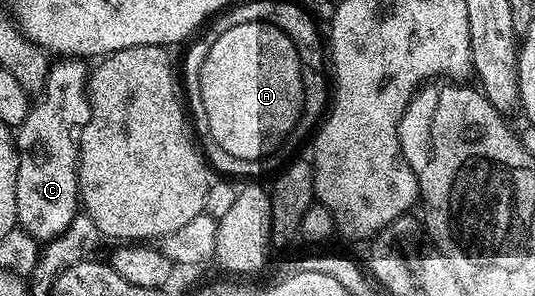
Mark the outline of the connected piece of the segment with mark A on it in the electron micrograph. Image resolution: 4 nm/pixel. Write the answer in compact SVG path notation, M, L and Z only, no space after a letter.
M244 23L227 29L227 33L211 45L201 66L203 109L207 113L211 137L215 137L219 149L227 149L231 157L260 160L266 158L268 151L275 150L302 118L301 68L295 45L291 45L278 27L269 23Z

